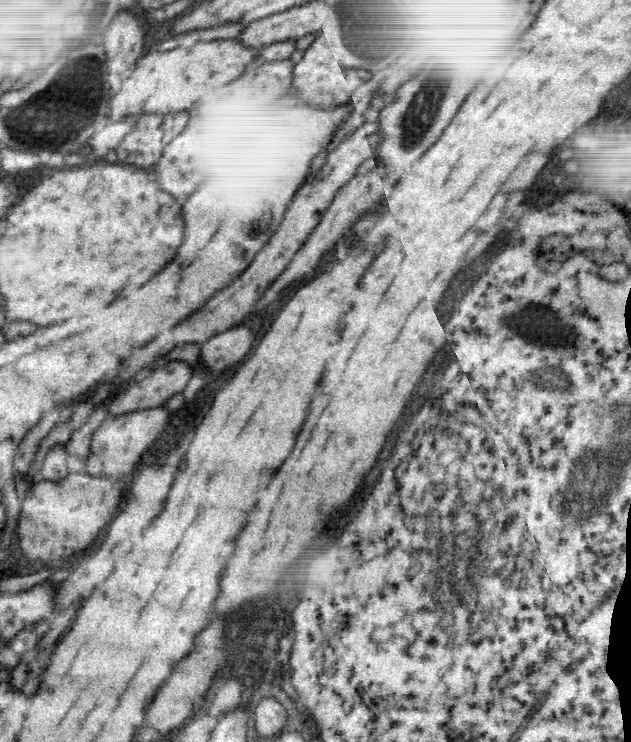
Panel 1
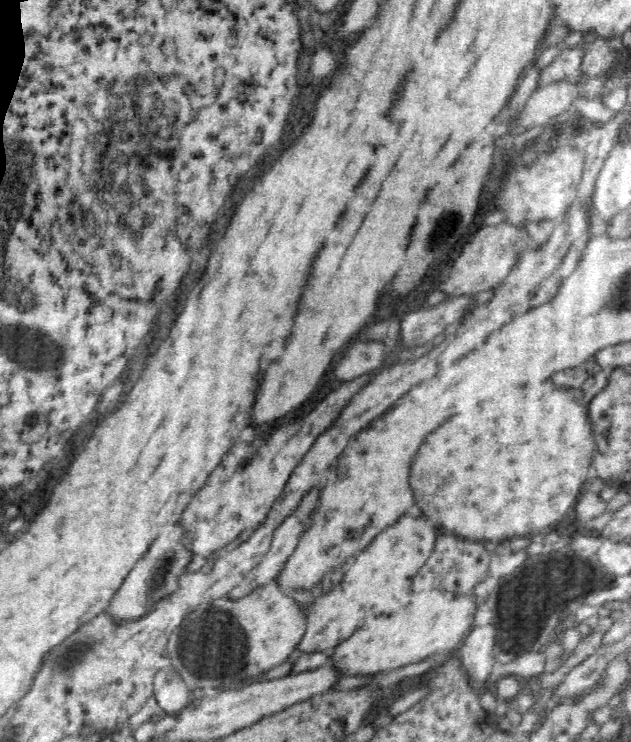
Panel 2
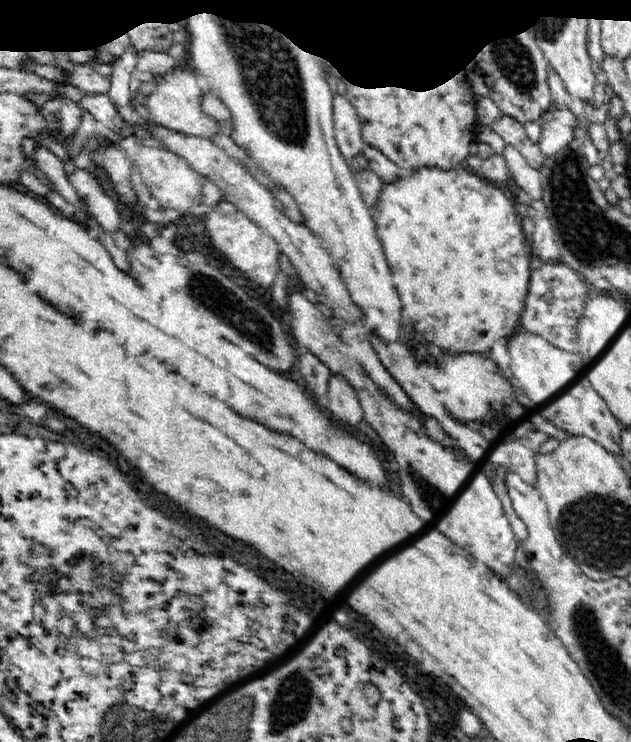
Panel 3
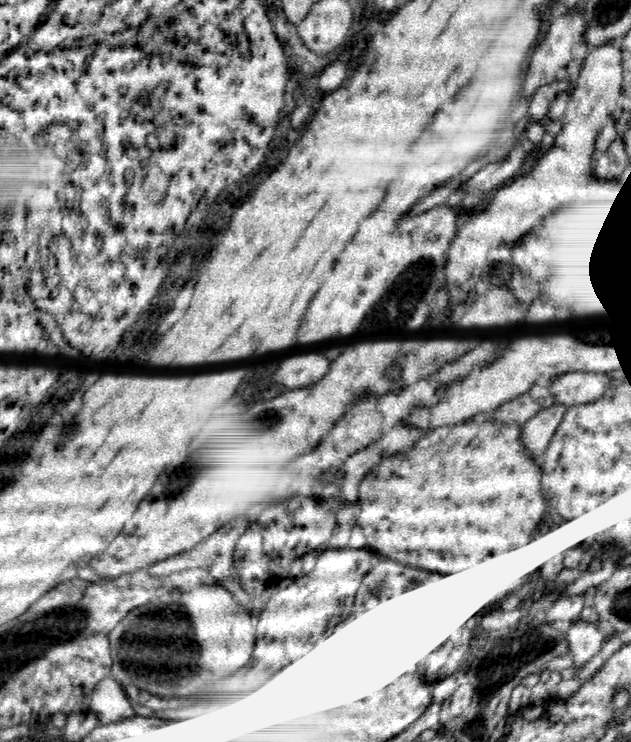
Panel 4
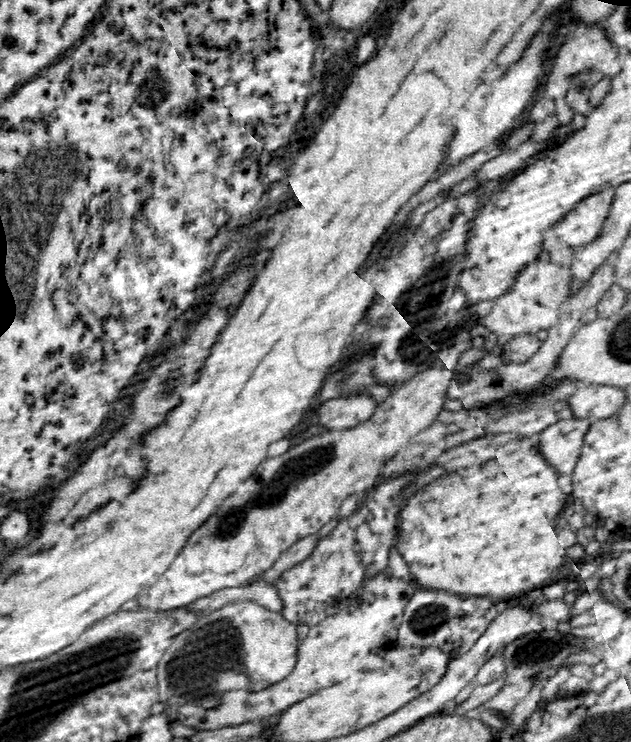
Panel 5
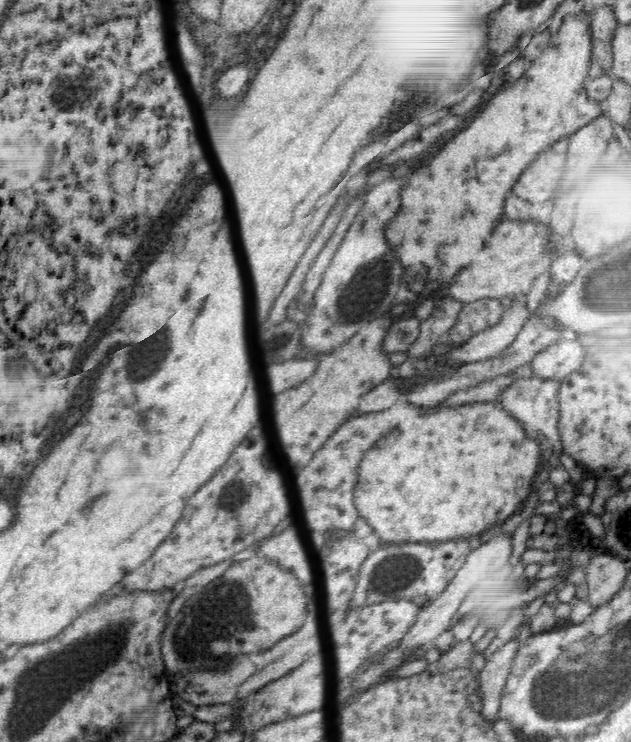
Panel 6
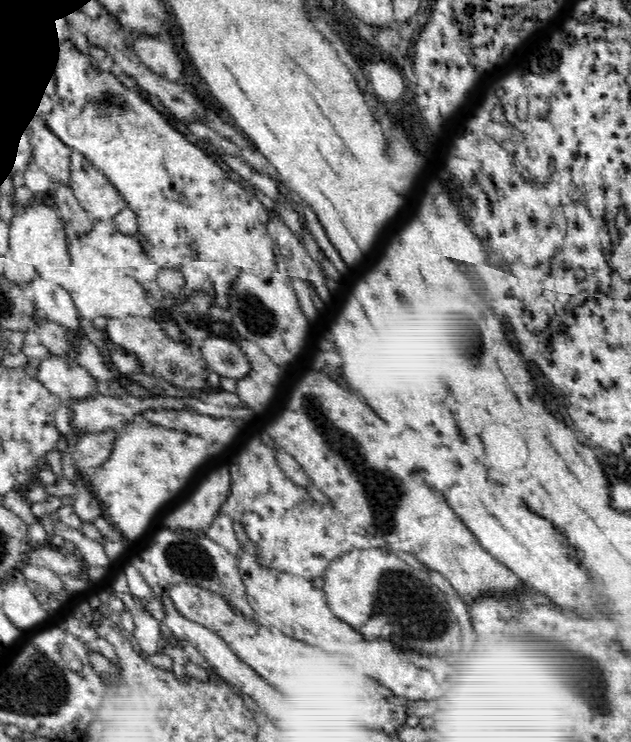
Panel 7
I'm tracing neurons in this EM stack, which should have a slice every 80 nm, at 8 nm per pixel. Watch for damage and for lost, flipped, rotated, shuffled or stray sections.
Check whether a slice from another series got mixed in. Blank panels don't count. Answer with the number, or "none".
none

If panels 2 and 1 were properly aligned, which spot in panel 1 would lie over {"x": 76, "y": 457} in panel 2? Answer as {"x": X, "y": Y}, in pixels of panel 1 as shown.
{"x": 512, "y": 221}

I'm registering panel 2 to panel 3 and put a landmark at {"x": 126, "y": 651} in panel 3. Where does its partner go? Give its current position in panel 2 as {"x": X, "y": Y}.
{"x": 85, "y": 156}

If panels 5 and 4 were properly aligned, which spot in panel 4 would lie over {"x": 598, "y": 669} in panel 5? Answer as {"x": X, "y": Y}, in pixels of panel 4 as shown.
{"x": 559, "y": 670}

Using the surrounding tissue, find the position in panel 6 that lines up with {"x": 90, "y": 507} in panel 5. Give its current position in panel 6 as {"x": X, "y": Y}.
{"x": 80, "y": 490}

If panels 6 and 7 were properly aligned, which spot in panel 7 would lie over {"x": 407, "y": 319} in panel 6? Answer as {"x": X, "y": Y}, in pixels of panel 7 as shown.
{"x": 208, "y": 336}

